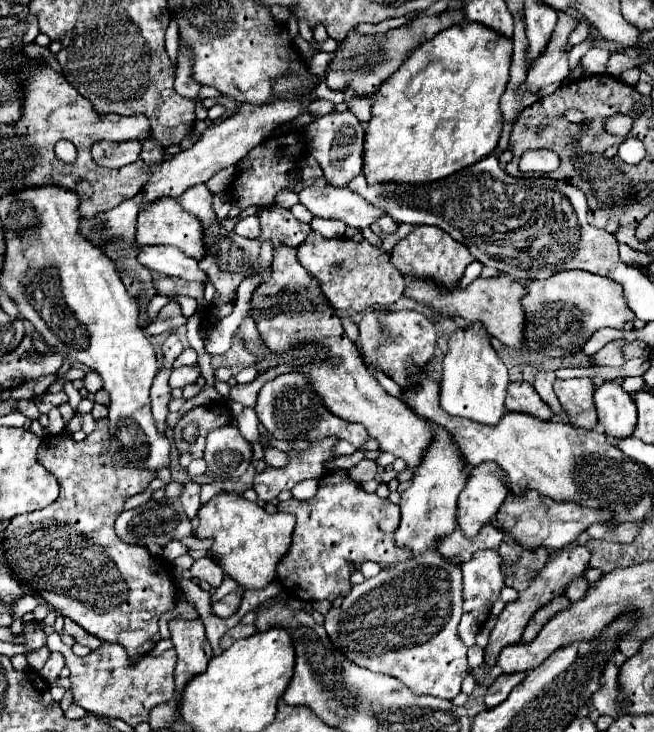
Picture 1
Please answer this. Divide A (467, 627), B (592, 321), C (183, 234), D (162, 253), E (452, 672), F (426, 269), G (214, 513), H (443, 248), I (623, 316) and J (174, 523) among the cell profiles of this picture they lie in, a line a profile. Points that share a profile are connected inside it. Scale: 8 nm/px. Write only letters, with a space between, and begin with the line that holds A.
A
B I
C
D
E
F H
G
J

